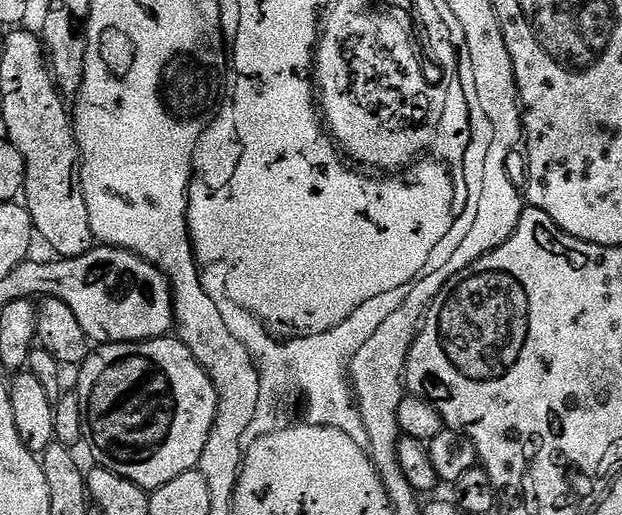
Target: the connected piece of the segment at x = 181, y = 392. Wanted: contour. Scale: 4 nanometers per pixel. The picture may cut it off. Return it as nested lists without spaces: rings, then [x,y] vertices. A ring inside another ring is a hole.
[[[176,337],[147,339],[144,343],[105,343],[97,348],[97,351],[95,348],[88,358],[79,364],[80,376],[77,377],[76,387],[74,387],[74,393],[80,399],[80,415],[84,418],[86,443],[88,439],[89,445],[92,446],[93,460],[91,462],[95,466],[110,469],[110,473],[118,473],[118,477],[126,477],[126,481],[134,481],[134,485],[138,485],[149,493],[174,481],[174,477],[182,477],[182,473],[197,470],[200,466],[202,449],[206,449],[206,441],[210,441],[210,433],[214,429],[214,421],[220,408],[220,398],[216,392],[214,381],[210,381],[206,369],[202,369],[202,365],[198,365],[194,353],[190,353],[190,349],[186,349],[186,345]]]

